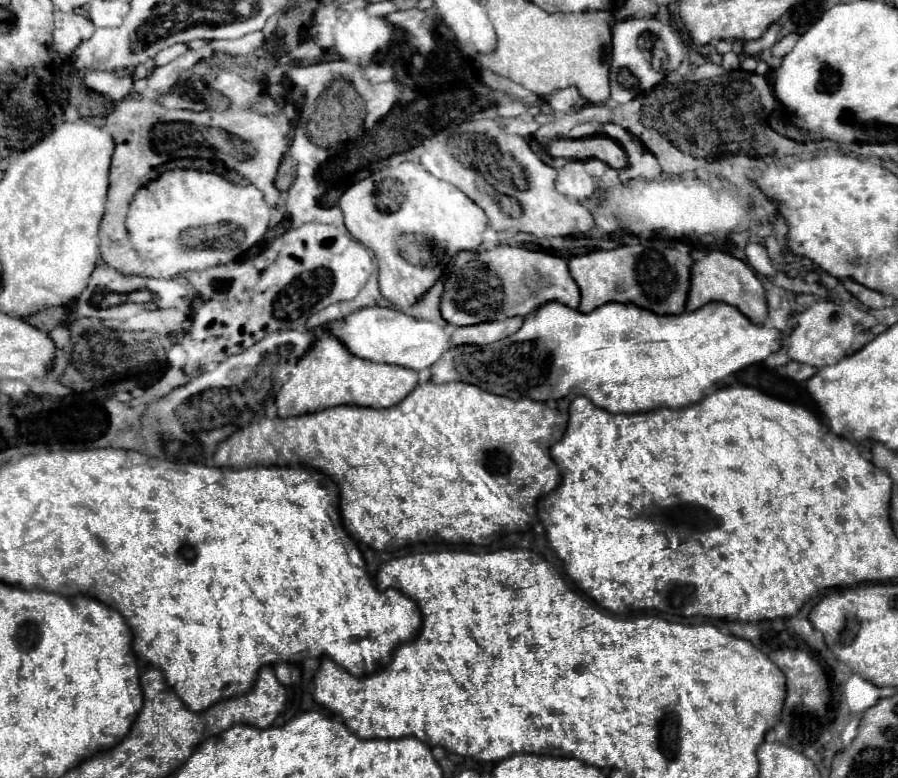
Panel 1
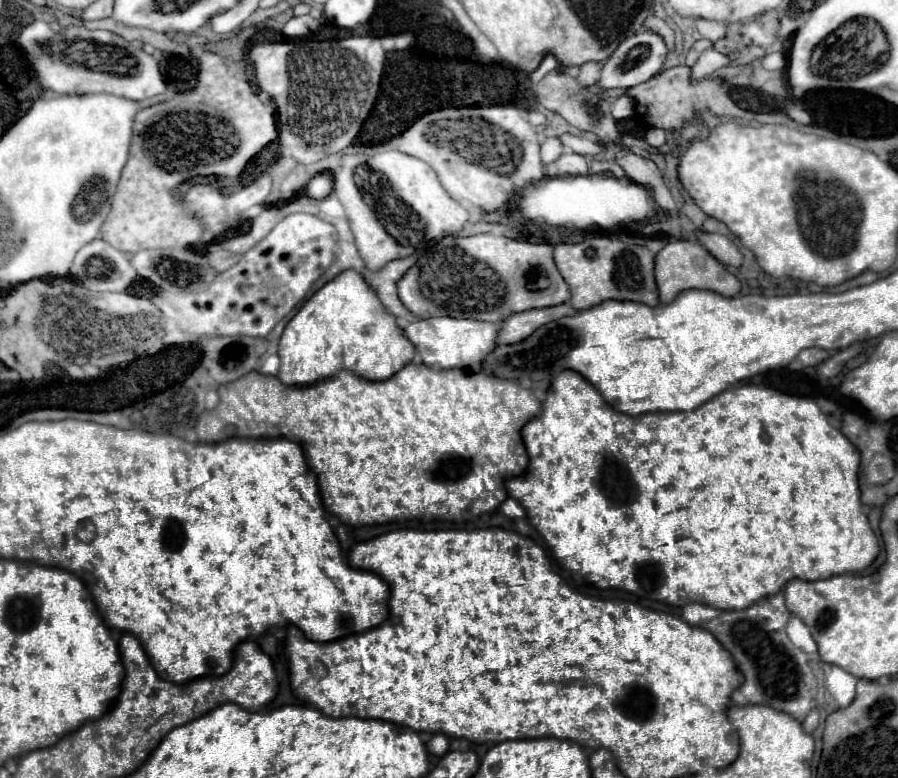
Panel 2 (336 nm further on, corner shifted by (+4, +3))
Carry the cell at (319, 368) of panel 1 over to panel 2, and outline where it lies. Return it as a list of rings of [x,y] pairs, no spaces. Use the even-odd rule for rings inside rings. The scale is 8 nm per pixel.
[[[347,270],[341,272],[335,280],[327,282],[321,290],[317,290],[315,296],[311,296],[303,304],[303,308],[295,314],[295,318],[287,324],[279,342],[281,368],[277,378],[285,386],[311,386],[325,378],[335,376],[339,370],[347,370],[359,378],[371,382],[383,382],[389,380],[393,374],[397,374],[401,368],[405,368],[413,360],[413,354],[415,354],[413,344],[401,334],[401,328],[395,324],[395,318],[381,306],[375,292],[371,292],[371,288],[357,272]]]

